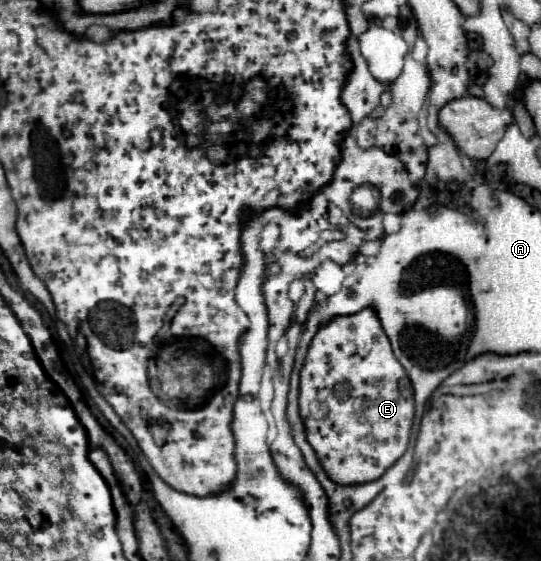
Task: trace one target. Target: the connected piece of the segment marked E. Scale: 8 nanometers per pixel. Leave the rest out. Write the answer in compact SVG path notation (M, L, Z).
M371 308L351 316L337 316L327 326L321 326L321 330L315 334L301 370L299 408L305 420L307 440L315 448L323 470L337 484L363 484L377 480L403 456L415 416L413 389L407 372L393 356L389 338L385 336L381 322Z

